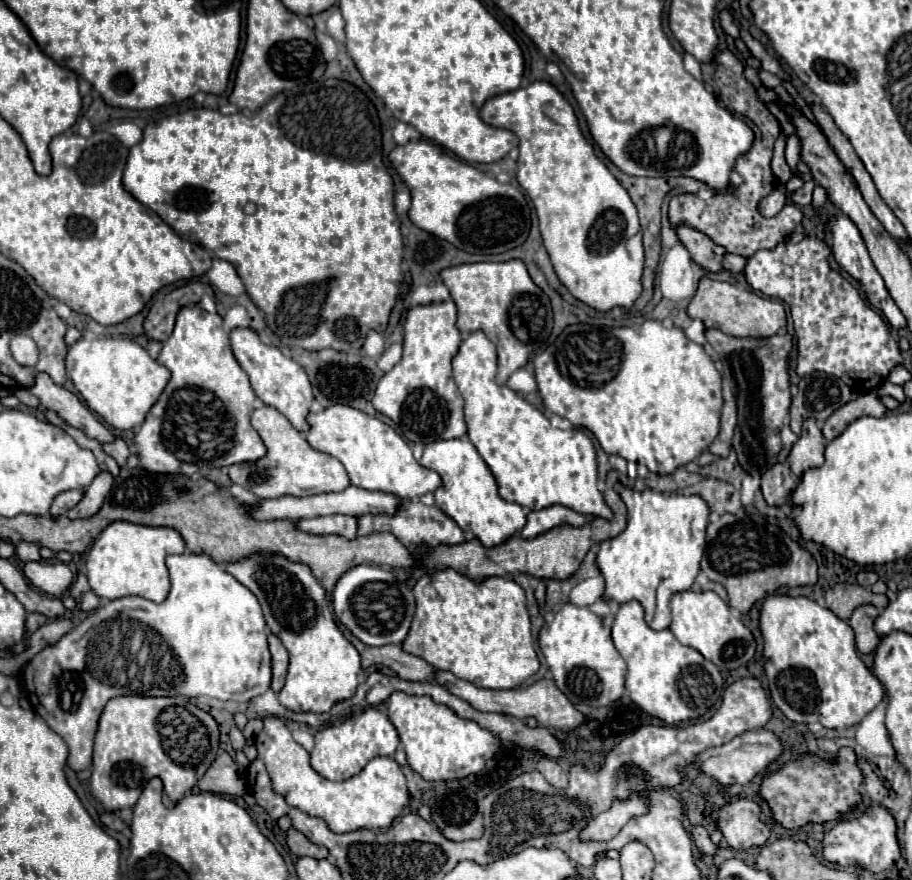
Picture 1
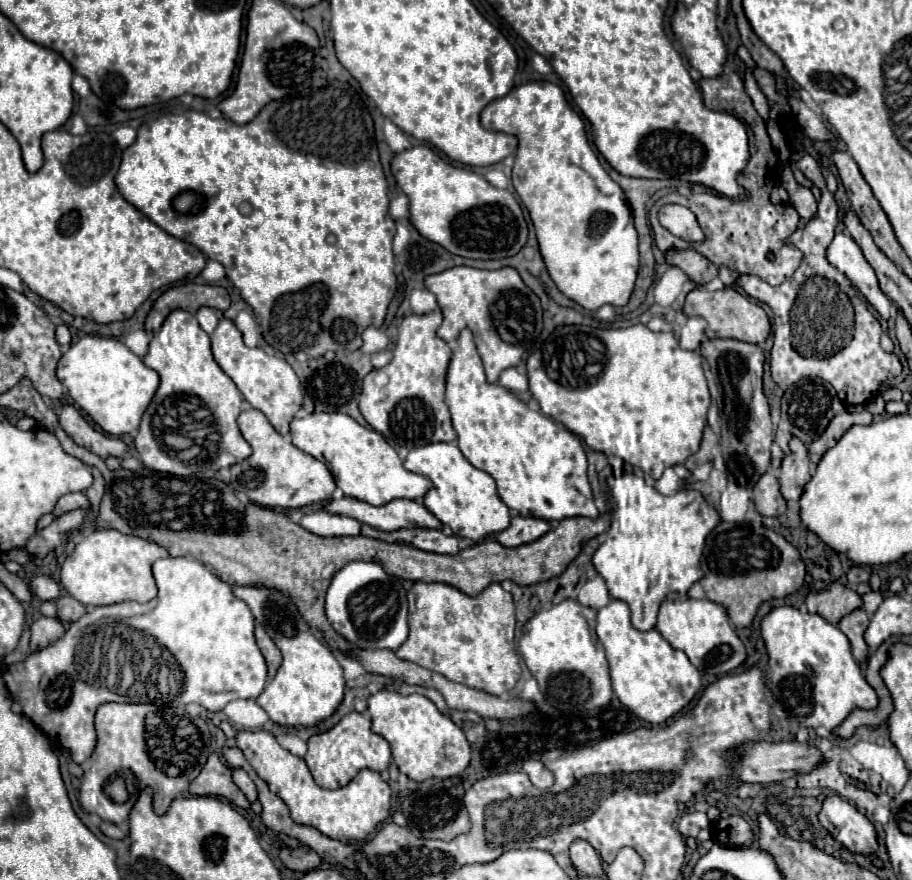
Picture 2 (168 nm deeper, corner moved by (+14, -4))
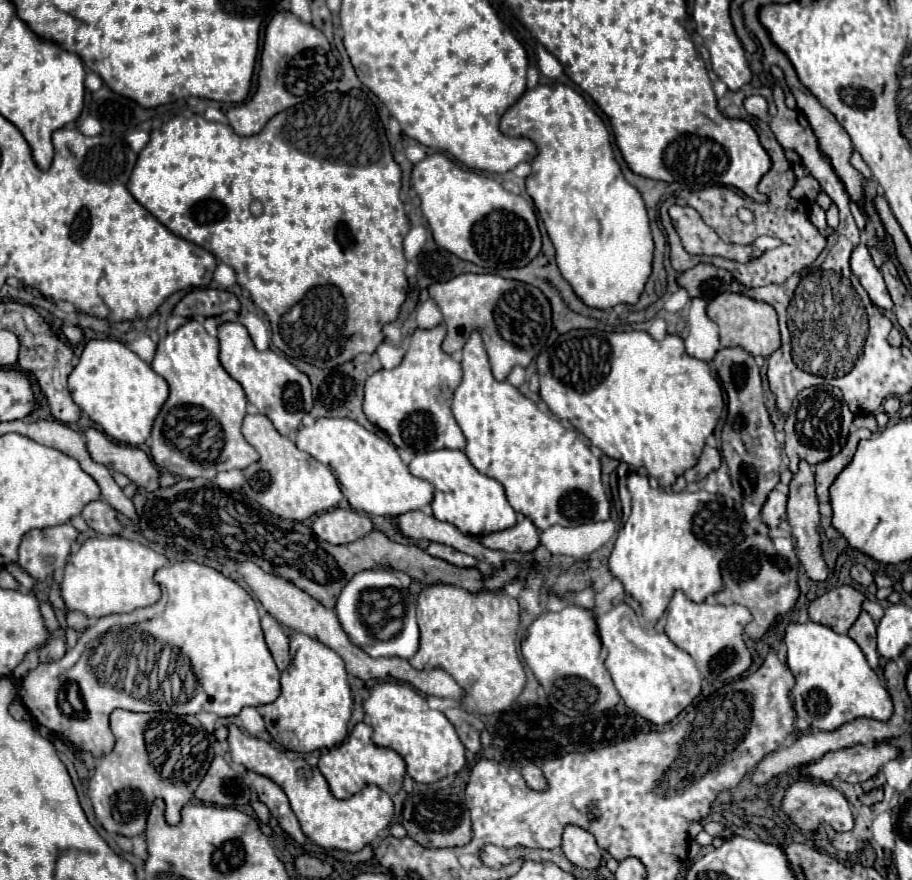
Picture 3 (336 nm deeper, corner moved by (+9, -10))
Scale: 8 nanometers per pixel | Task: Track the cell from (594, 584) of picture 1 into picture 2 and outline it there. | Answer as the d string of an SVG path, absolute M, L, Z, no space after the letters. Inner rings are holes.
M600 575L594 577L592 581L584 583L584 587L578 593L578 603L586 605L586 607L592 607L592 609L602 609L604 605L610 603L606 583L604 583L604 579Z

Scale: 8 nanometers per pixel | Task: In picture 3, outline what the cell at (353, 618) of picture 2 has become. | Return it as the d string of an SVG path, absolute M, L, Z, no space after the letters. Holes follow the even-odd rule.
M367 569L357 573L341 591L335 613L341 627L365 653L373 657L409 659L419 649L419 627L415 621L415 597L405 589L397 573L387 569ZM377 613L379 621L369 623L367 615ZM389 627L389 629L387 629Z

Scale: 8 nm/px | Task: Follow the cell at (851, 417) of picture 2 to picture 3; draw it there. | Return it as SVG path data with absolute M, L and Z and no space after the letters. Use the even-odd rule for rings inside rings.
M853 429L849 433L847 445L841 449L839 455L835 455L833 459L827 459L823 463L819 463L815 467L815 481L817 481L817 497L821 503L829 503L829 487L833 483L833 479L837 479L837 475L849 465L849 461L853 459L857 445L861 439L869 439L871 431L867 429Z

